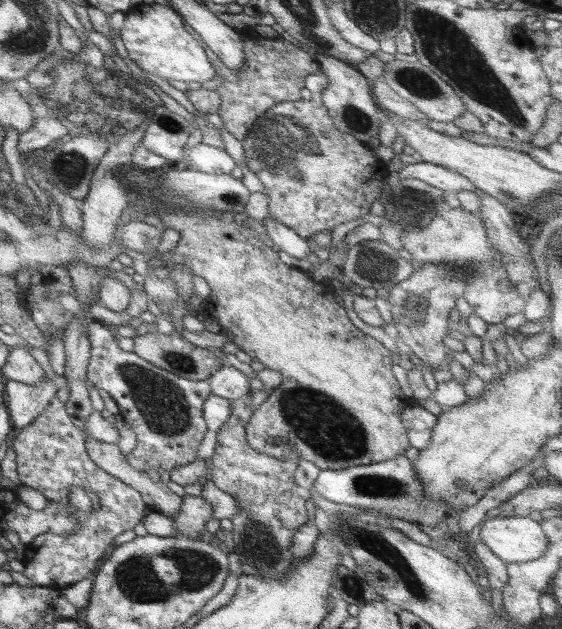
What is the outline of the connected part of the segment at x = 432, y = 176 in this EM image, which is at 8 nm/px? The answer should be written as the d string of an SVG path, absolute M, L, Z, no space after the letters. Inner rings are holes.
M414 163L414 165L406 165L402 169L402 177L414 177L420 179L424 183L428 183L430 187L440 189L444 195L456 195L460 191L472 191L476 193L476 187L466 179L460 177L448 169L442 169L438 165L428 165L428 163Z

